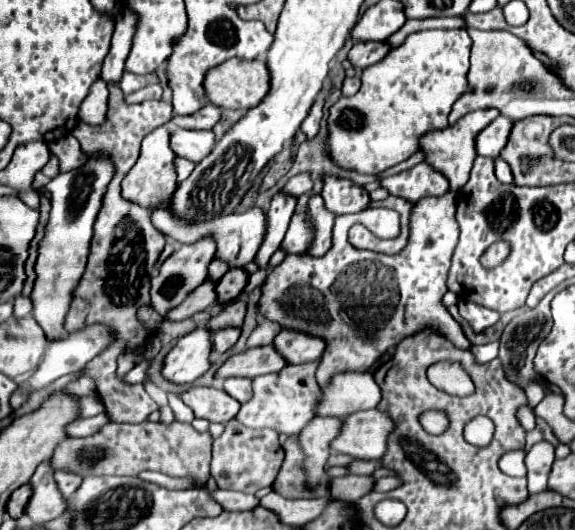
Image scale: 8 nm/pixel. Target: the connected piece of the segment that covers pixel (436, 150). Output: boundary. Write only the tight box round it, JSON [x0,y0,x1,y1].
[420,109,500,193]

